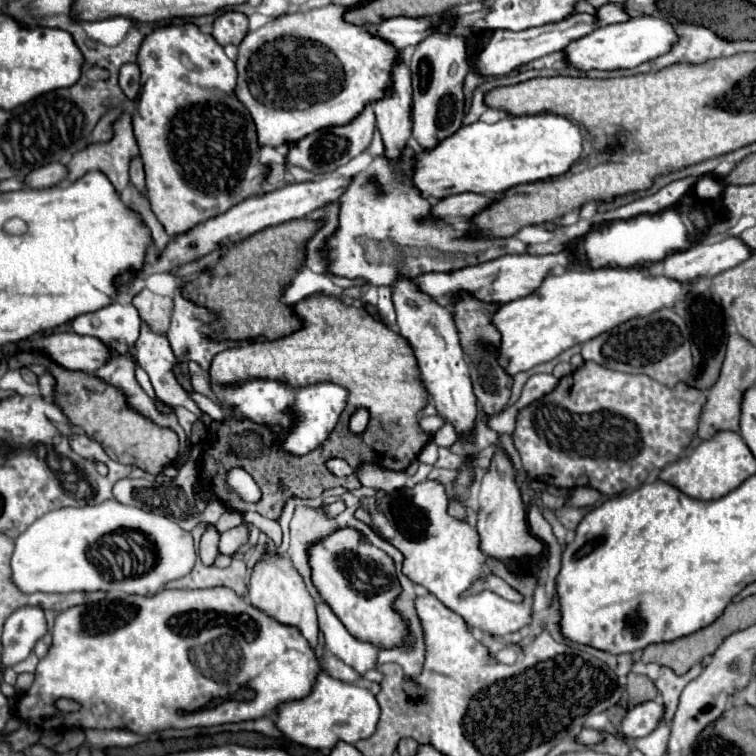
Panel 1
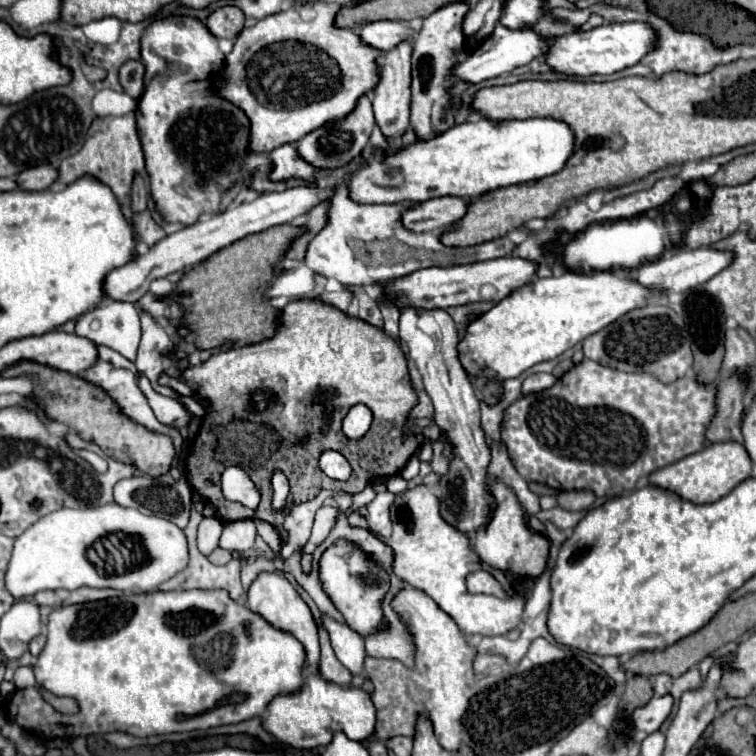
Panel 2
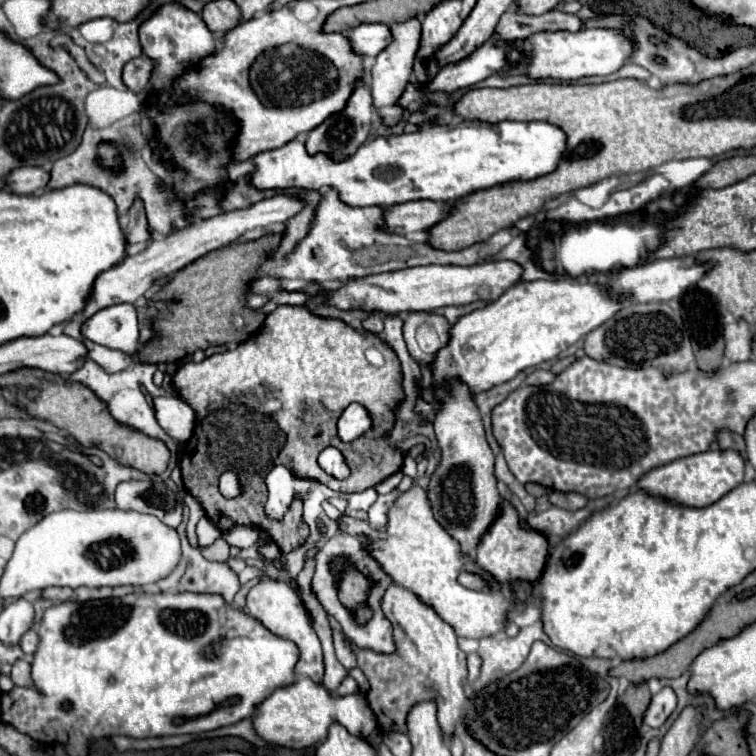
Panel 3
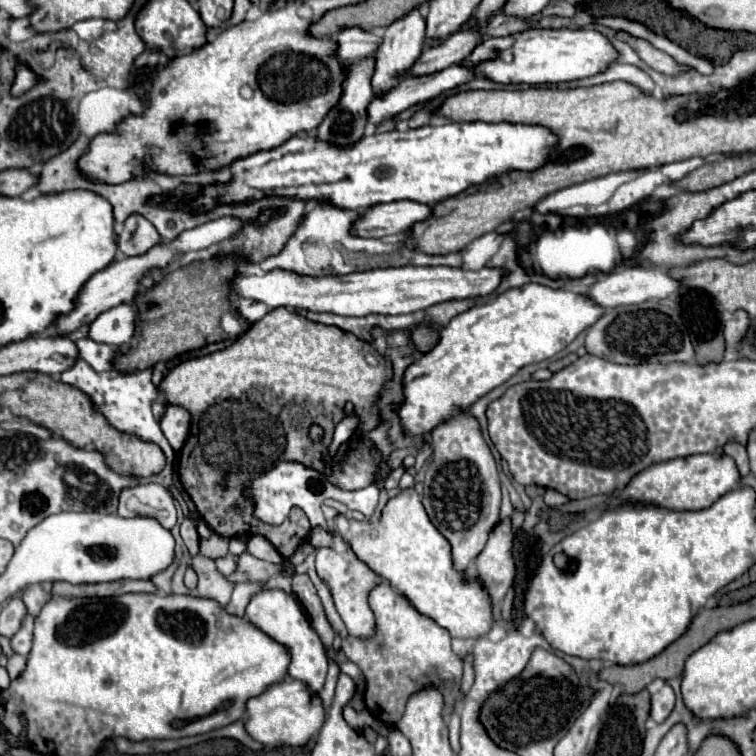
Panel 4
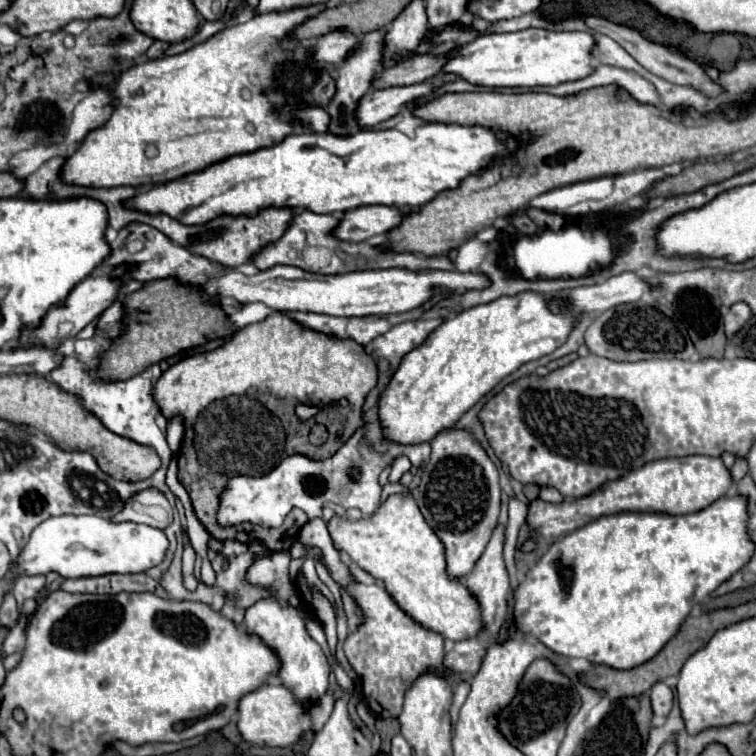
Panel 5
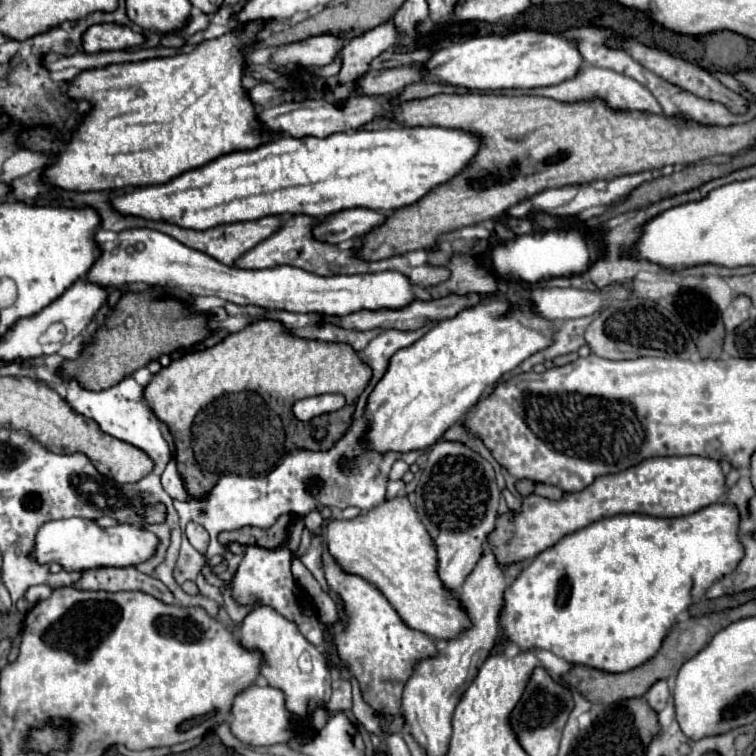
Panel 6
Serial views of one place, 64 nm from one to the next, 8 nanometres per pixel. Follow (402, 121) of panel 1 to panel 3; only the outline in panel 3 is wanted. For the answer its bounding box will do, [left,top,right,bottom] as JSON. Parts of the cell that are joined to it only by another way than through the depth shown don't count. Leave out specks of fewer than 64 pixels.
[370,18,422,126]

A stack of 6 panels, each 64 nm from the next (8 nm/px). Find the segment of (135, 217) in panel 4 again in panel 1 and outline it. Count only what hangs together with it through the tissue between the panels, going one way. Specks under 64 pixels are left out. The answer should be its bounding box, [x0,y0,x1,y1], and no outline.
[130,158,146,194]

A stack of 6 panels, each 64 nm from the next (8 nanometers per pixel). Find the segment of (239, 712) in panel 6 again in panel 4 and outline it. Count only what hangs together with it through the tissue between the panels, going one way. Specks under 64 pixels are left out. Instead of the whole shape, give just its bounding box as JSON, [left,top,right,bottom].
[246,680,326,746]

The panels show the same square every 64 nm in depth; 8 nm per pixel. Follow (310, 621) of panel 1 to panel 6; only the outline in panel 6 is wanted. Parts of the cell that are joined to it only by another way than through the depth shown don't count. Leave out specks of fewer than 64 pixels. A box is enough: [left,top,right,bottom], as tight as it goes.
[240,604,332,728]

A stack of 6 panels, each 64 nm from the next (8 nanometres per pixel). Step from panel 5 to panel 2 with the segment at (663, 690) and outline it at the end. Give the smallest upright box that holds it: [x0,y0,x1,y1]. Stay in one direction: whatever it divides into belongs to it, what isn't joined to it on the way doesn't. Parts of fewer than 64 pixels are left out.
[632,696,672,734]

